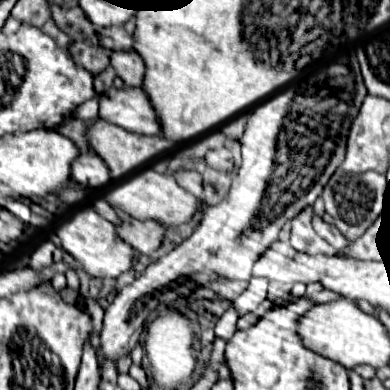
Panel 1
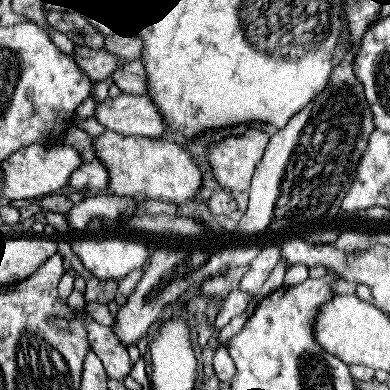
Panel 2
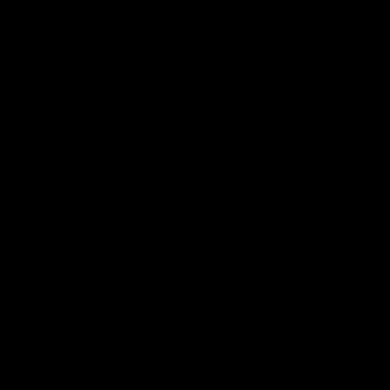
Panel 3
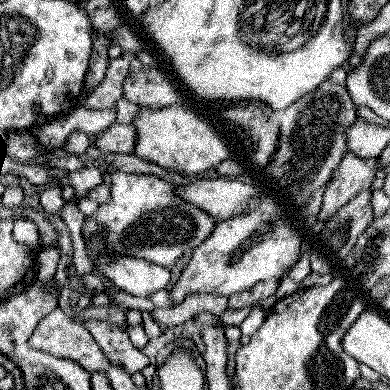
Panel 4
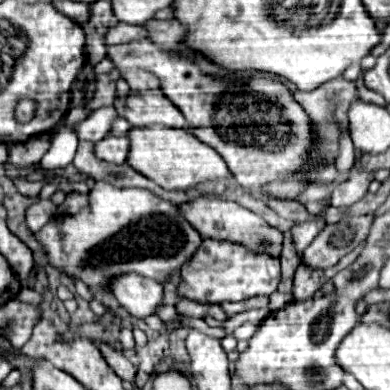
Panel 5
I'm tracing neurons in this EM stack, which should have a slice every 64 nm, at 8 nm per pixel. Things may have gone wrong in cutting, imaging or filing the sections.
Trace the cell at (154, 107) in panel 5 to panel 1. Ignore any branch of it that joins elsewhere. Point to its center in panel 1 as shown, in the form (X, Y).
(129, 109)

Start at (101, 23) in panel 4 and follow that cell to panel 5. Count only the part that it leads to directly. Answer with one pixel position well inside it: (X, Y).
(102, 20)

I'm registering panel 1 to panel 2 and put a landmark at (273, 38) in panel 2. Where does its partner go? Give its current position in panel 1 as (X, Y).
(281, 45)

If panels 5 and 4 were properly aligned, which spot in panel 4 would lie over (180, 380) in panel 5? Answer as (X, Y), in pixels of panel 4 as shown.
(190, 372)

